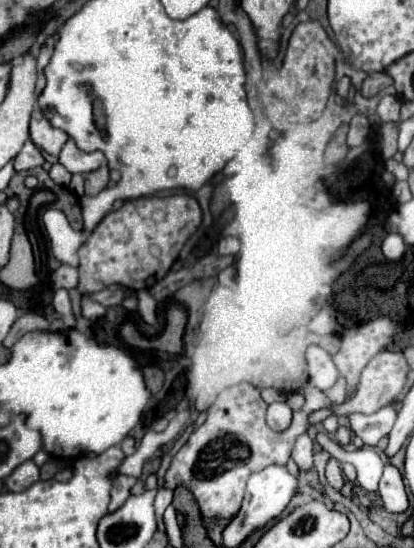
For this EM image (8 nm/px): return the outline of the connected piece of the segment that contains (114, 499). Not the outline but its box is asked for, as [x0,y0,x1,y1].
[109,475,135,513]

